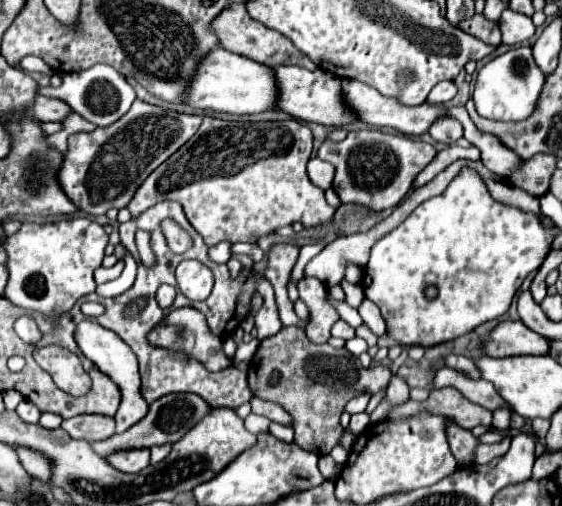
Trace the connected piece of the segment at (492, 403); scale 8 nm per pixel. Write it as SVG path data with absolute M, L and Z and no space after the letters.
M449 367L439 369L437 377L435 377L435 387L455 387L463 393L463 397L467 397L471 403L481 405L485 409L509 409L509 403L505 403L505 399L501 399L501 395L497 395L493 383L489 381L473 381Z

